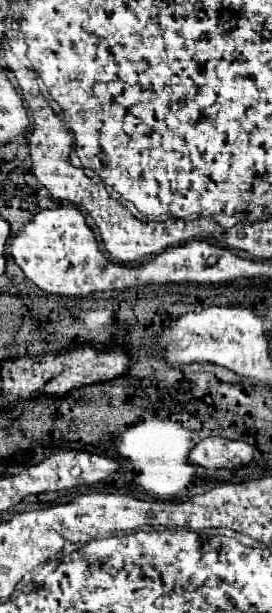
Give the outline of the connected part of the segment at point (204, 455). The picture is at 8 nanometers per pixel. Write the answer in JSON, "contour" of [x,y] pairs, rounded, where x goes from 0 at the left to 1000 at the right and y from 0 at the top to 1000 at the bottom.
{"contour":[[[750,715],[699,737],[699,757],[794,768],[805,763],[875,763],[926,750],[934,731],[890,718]]]}

